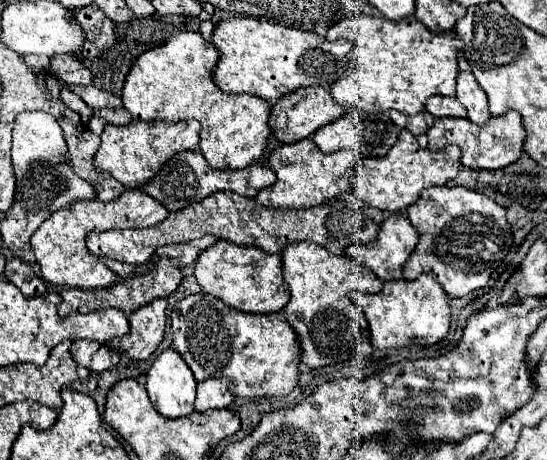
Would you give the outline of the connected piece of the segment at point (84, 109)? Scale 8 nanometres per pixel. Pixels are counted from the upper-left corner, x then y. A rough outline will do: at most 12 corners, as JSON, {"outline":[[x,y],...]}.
{"outline":[[63,89],[61,99],[69,109],[81,115],[81,123],[93,117],[91,111],[77,95]]}

